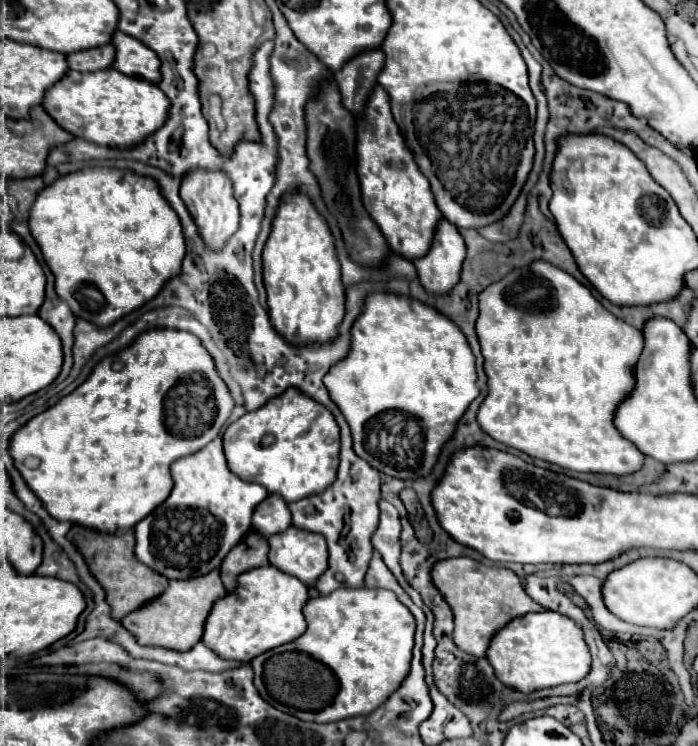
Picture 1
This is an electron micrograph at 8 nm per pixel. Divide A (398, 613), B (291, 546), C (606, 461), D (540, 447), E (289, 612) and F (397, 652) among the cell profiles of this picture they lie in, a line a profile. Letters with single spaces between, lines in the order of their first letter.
A F
B
C D
E

